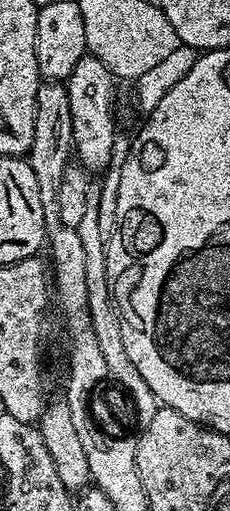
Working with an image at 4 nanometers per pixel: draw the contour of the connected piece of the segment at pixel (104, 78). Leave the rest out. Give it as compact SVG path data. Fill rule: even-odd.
M86 54L75 62L75 70L71 70L65 84L67 100L71 102L71 134L73 135L73 156L76 163L89 174L103 174L115 150L115 142L119 138L117 124L113 121L113 83L112 72L99 62L99 58Z

